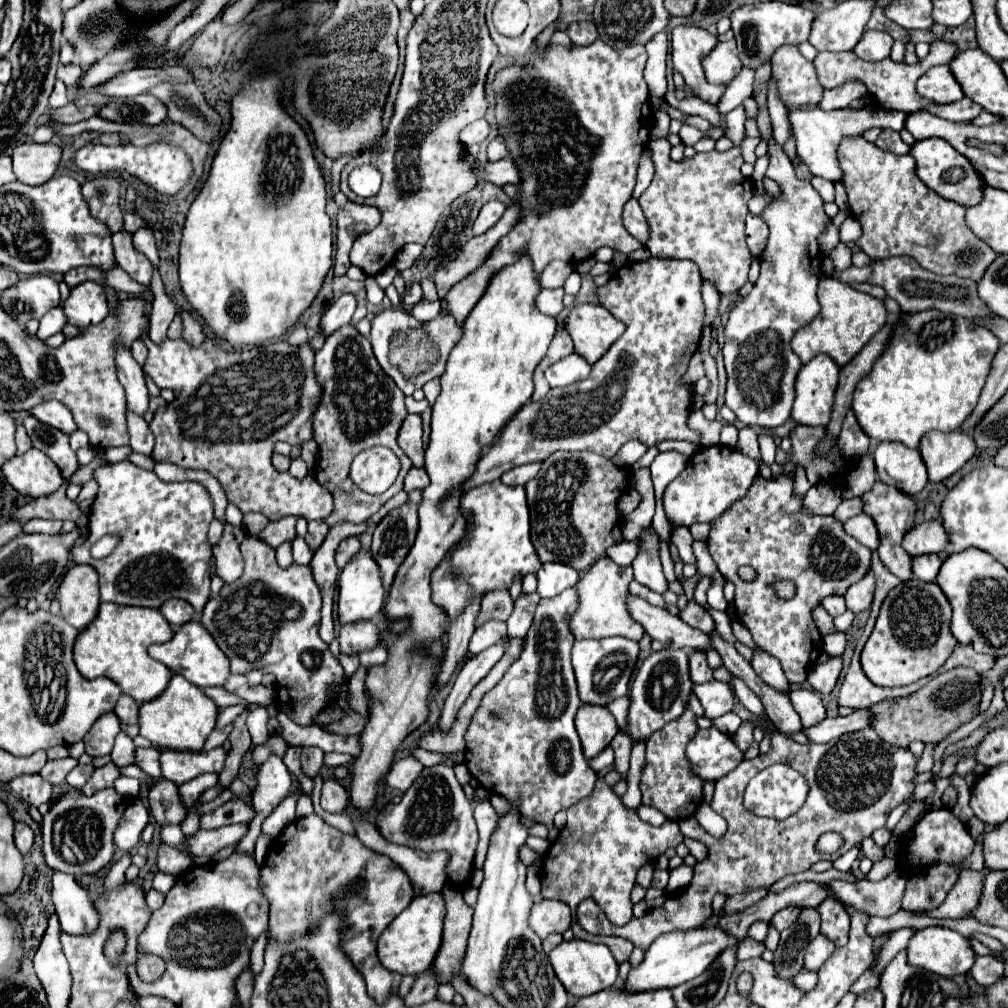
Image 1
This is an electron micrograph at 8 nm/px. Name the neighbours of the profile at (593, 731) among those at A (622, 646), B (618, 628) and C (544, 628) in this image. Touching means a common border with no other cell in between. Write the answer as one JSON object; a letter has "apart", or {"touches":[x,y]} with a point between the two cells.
{"A":{"touches":[594,704]},"B":"apart","C":{"touches":[578,734]}}

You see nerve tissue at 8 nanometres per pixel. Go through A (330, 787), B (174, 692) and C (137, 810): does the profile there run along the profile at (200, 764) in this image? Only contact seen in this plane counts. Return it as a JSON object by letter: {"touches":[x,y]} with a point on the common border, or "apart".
{"A":"apart","B":{"touches":[180,750]},"C":"apart"}

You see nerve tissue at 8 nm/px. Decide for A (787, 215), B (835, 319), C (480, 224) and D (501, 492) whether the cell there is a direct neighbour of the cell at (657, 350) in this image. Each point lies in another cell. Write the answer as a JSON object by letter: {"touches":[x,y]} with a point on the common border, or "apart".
{"A":"apart","B":"apart","C":"apart","D":{"touches":[482,483]}}

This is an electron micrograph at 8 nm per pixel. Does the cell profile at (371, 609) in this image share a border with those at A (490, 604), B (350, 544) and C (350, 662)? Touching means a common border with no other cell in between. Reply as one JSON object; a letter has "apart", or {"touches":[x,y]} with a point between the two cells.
{"A":"apart","B":{"touches":[350,558]},"C":"apart"}

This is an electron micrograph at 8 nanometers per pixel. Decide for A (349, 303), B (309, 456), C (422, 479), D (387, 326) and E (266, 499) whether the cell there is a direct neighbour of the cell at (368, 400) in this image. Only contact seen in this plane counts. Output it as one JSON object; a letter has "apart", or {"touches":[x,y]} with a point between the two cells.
{"A":{"touches":[337,327]},"B":{"touches":[317,455]},"C":{"touches":[404,477]},"D":{"touches":[382,368]},"E":{"touches":[321,394]}}

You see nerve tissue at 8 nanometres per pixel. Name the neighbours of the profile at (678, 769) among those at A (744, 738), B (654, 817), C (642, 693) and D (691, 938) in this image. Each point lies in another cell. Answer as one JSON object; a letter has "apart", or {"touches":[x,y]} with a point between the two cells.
{"A":"apart","B":{"touches":[656,809]},"C":{"touches":[667,723]},"D":"apart"}

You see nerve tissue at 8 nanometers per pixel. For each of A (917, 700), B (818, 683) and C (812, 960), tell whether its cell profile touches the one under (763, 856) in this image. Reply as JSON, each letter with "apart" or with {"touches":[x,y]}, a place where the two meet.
{"A":{"touches":[884,740]},"B":"apart","C":"apart"}

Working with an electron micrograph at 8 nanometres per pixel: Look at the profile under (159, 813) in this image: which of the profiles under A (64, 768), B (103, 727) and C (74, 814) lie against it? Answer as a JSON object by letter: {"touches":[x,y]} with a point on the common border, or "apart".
{"A":"apart","B":"apart","C":"apart"}

